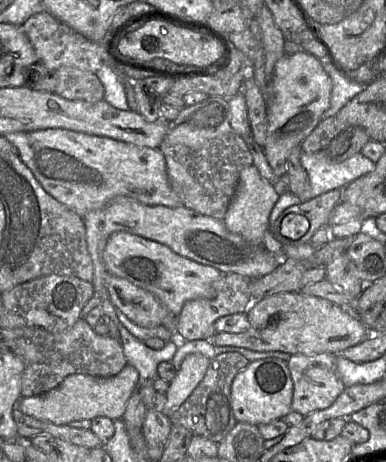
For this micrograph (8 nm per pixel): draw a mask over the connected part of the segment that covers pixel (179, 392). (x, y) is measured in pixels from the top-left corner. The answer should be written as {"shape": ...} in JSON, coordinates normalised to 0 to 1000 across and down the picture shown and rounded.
{"shape":[[[523,766],[484,768],[456,814],[438,827],[438,842],[427,851],[430,874],[425,894],[435,900],[453,892],[497,853],[526,823],[539,799],[544,777]]]}

